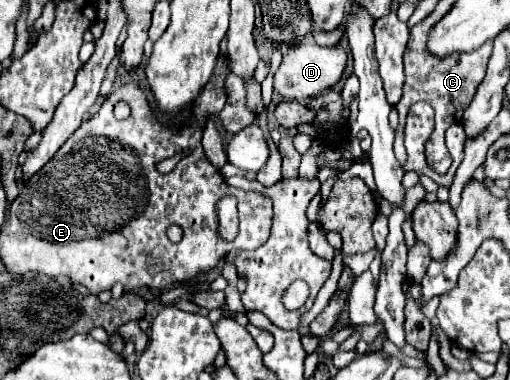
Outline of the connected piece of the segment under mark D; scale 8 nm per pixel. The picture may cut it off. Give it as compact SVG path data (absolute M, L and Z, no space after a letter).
M314 42L292 46L284 54L282 64L274 74L274 90L286 100L306 102L308 98L318 96L324 90L332 88L340 80L344 66L346 66L346 52L342 48L322 48Z

